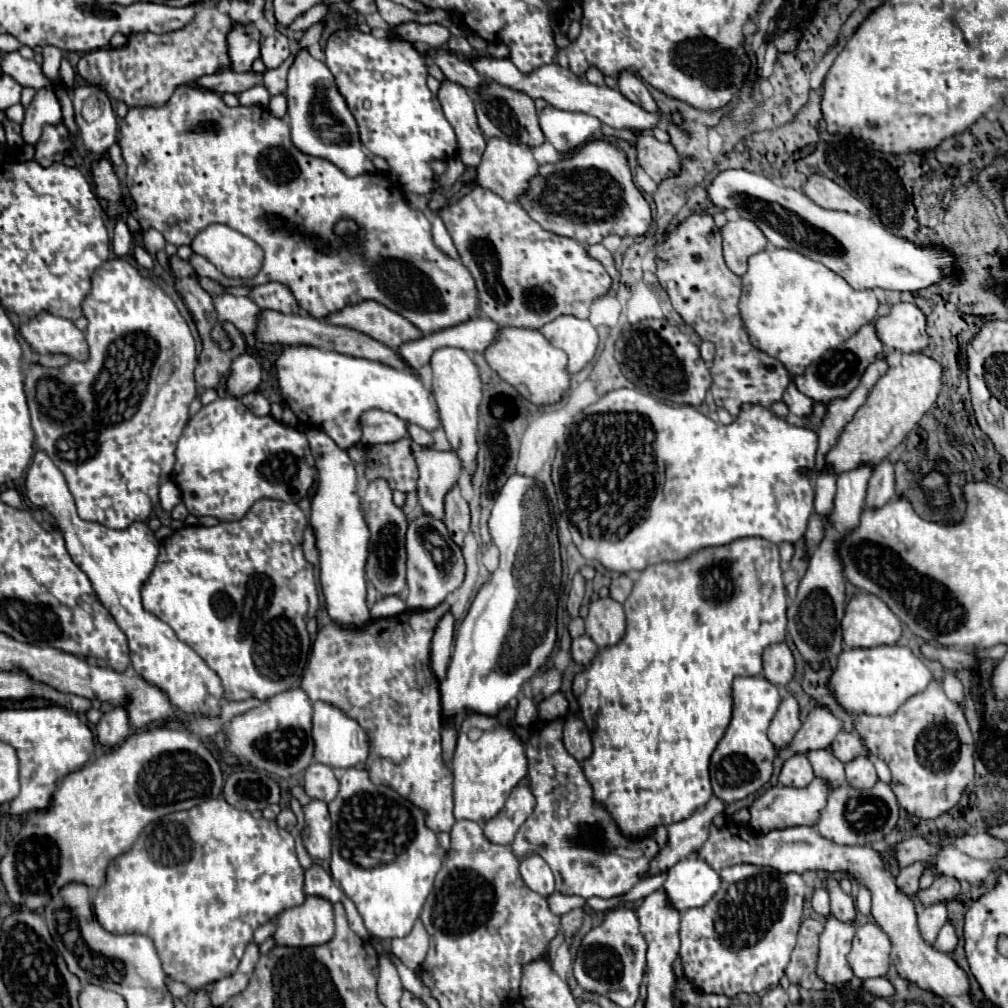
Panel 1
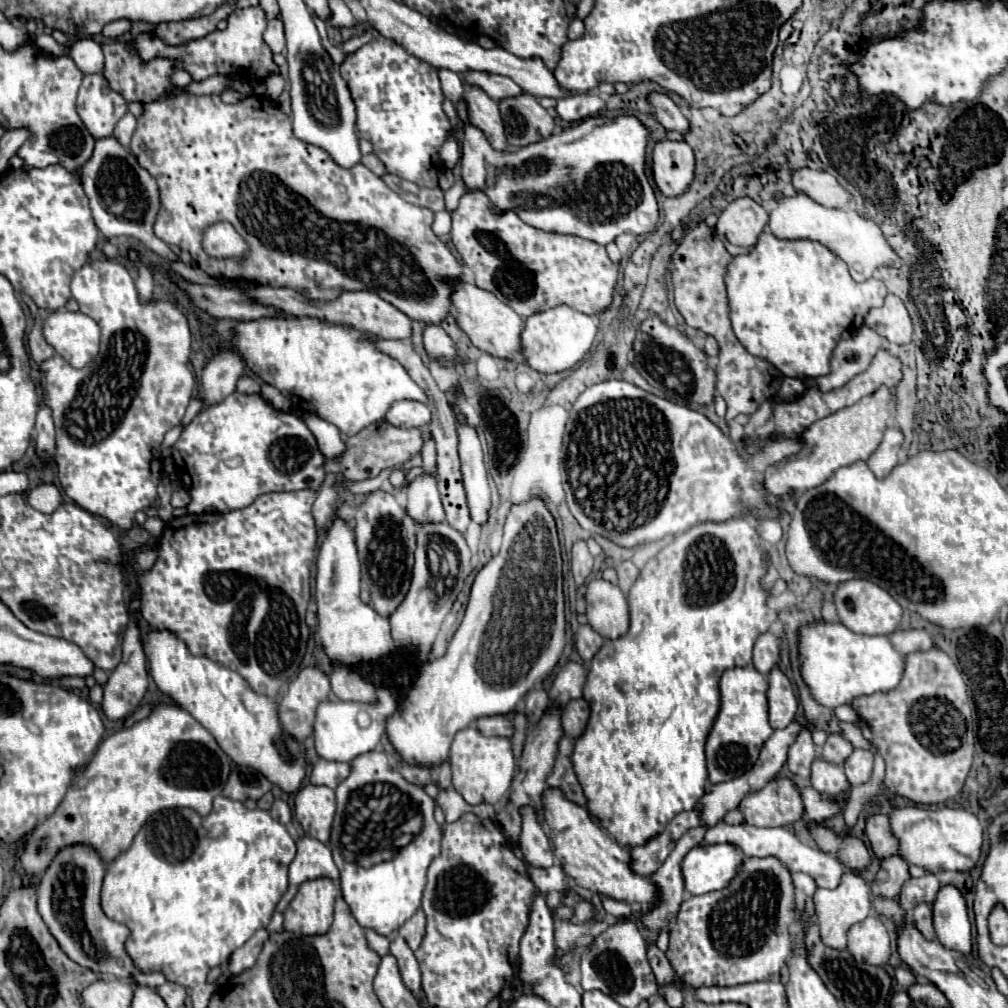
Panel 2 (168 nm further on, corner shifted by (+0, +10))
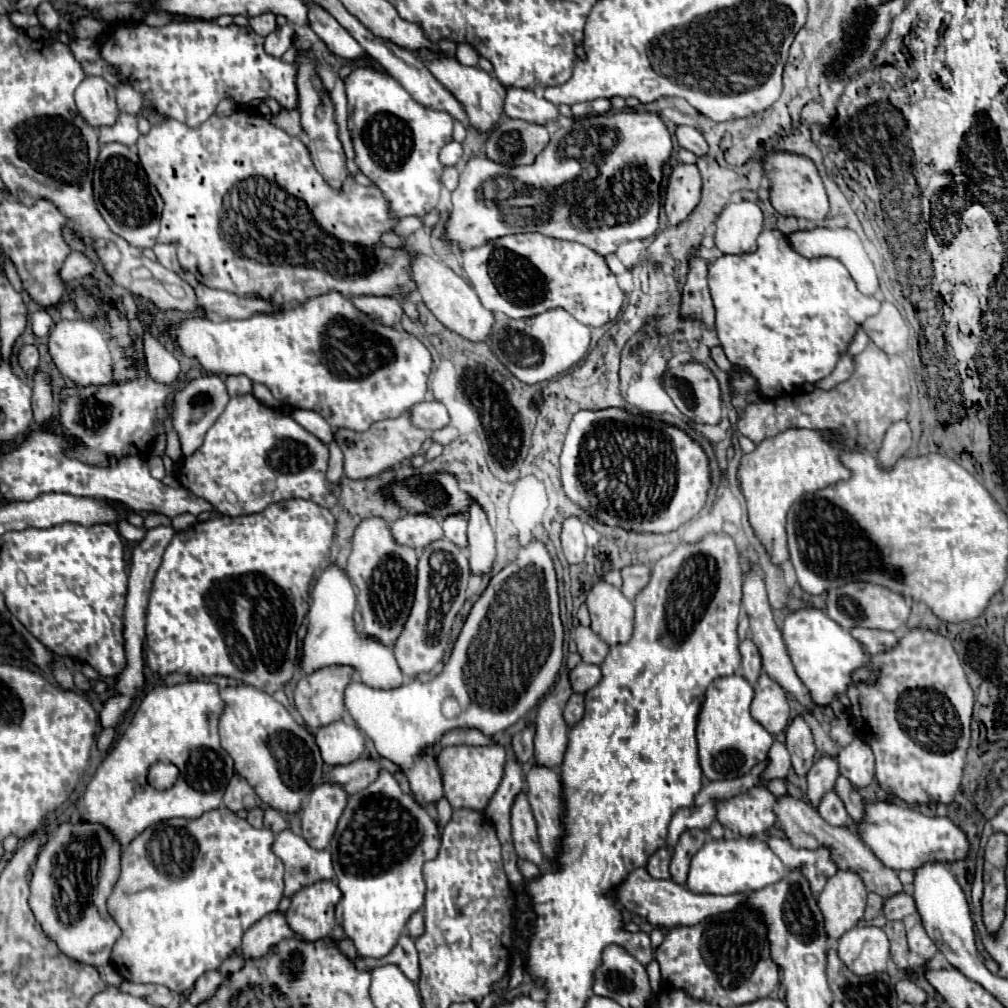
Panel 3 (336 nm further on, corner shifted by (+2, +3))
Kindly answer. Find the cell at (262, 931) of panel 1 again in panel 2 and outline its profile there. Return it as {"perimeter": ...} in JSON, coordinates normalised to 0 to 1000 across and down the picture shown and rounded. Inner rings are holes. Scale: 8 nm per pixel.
{"perimeter":[[[298,831],[294,835],[296,839],[296,847],[292,851],[292,855],[288,857],[288,865],[286,865],[286,873],[288,873],[288,881],[286,885],[280,889],[280,893],[274,899],[274,905],[282,905],[284,899],[288,897],[288,893],[292,891],[296,879],[300,875],[304,875],[306,871],[329,871],[335,873],[335,861],[329,853],[327,841],[312,831]]]}

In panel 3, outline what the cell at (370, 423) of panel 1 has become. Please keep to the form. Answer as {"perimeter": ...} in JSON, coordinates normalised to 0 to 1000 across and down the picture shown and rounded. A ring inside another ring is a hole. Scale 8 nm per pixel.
{"perimeter":[[[419,398],[411,402],[407,410],[409,410],[409,418],[423,428],[433,428],[446,420],[446,412],[442,404],[435,398]]]}

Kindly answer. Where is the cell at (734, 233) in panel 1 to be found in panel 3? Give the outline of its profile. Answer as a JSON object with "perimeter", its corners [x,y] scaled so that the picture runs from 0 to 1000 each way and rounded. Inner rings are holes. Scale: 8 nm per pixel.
{"perimeter":[[[724,201],[710,217],[710,245],[716,251],[748,251],[756,223],[756,209],[750,201]]]}

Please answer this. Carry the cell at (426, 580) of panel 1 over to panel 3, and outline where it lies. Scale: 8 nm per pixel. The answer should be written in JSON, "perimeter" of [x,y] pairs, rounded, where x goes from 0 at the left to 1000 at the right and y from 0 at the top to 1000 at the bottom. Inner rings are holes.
{"perimeter":[[[437,535],[427,539],[415,557],[415,576],[413,576],[413,594],[407,606],[407,612],[401,620],[399,630],[395,632],[391,640],[391,652],[395,656],[395,662],[403,672],[413,672],[417,668],[427,668],[433,658],[438,656],[444,636],[446,636],[446,624],[450,618],[450,612],[454,610],[456,602],[460,600],[460,586],[464,580],[466,564],[464,564],[464,555],[462,551],[444,535]],[[429,549],[438,549],[442,553],[442,559],[446,559],[448,566],[444,566],[444,572],[450,574],[450,582],[433,582],[431,576],[431,566],[427,563],[427,553]]]}

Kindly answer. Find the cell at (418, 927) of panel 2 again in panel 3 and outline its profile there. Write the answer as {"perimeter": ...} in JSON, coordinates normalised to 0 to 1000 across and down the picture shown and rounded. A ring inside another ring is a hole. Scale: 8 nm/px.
{"perimeter":[[[415,902],[415,904],[405,912],[403,922],[405,922],[405,926],[407,926],[411,932],[421,926],[421,904],[419,904],[419,902]]]}

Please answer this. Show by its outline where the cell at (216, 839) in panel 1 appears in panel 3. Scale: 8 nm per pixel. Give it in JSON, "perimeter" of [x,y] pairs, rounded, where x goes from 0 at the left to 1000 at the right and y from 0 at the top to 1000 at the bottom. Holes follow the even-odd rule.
{"perimeter":[[[218,801],[196,813],[167,813],[141,824],[121,844],[121,864],[107,890],[107,906],[121,922],[111,941],[111,957],[131,975],[155,975],[175,985],[188,983],[194,971],[238,941],[240,928],[262,908],[276,902],[282,884],[282,858],[270,846],[272,826],[252,822],[228,803]]]}

